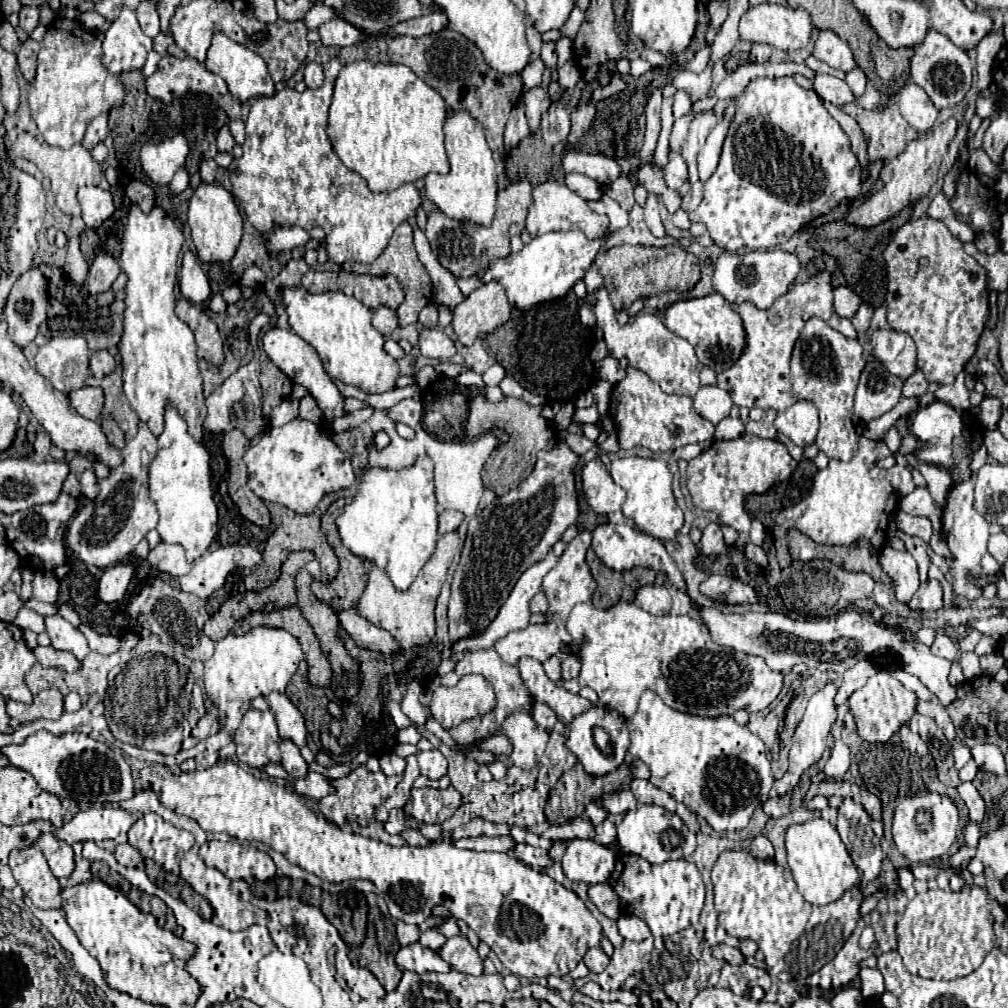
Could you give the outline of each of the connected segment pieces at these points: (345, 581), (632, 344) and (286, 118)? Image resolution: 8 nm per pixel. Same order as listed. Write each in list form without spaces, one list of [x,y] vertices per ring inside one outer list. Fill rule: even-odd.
[[[339,498],[337,502],[333,502],[333,504],[329,506],[329,510],[325,512],[325,516],[323,516],[323,520],[321,520],[321,530],[325,532],[327,542],[331,544],[331,548],[335,550],[335,554],[337,554],[337,558],[339,558],[339,562],[341,562],[339,574],[337,574],[337,578],[331,580],[329,584],[321,584],[321,582],[313,582],[313,584],[311,584],[313,594],[315,594],[323,604],[331,606],[335,612],[343,612],[343,610],[355,608],[357,602],[359,602],[359,598],[361,598],[361,594],[363,594],[363,590],[365,590],[365,586],[367,586],[367,576],[365,576],[363,560],[357,558],[355,554],[351,554],[349,548],[343,546],[343,542],[341,542],[341,538],[339,538],[339,532],[337,532],[337,526],[335,526],[335,518],[343,512],[343,508],[345,508],[345,500]]]
[[[643,312],[643,314],[637,314],[635,318],[631,318],[625,326],[619,326],[617,320],[607,320],[607,322],[597,320],[597,324],[603,330],[603,338],[605,338],[609,354],[611,354],[595,364],[601,380],[607,380],[611,384],[623,380],[625,368],[621,368],[619,360],[627,358],[629,366],[643,370],[667,394],[685,394],[685,396],[693,398],[697,394],[697,390],[701,388],[701,384],[699,384],[699,360],[695,356],[693,346],[685,338],[679,338],[673,332],[669,332],[659,316]]]
[[[331,58],[323,64],[325,82],[317,90],[295,92],[293,88],[283,88],[275,92],[271,98],[255,98],[251,102],[251,112],[247,118],[247,138],[243,144],[243,156],[235,158],[229,164],[231,176],[231,190],[233,196],[239,200],[241,208],[245,210],[247,220],[259,232],[271,232],[275,226],[301,226],[303,230],[311,230],[315,226],[323,228],[325,232],[325,246],[329,250],[329,260],[335,264],[343,262],[361,262],[371,264],[389,244],[393,230],[405,222],[409,216],[415,216],[421,196],[413,184],[403,184],[397,190],[375,194],[369,190],[365,180],[345,168],[345,164],[335,154],[331,140],[327,136],[327,112],[333,96],[333,84],[341,70],[341,62]]]

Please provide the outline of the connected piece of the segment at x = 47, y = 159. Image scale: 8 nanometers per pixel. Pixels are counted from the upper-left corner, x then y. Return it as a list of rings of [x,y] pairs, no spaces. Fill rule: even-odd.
[[[23,132],[23,134],[19,134],[17,142],[13,144],[13,152],[15,152],[15,156],[31,160],[43,172],[43,176],[51,180],[51,192],[55,196],[55,202],[61,208],[61,212],[65,212],[69,216],[81,216],[81,208],[79,208],[79,202],[77,202],[77,188],[81,184],[85,184],[89,178],[91,178],[91,184],[99,184],[101,178],[103,178],[101,164],[95,162],[91,152],[87,148],[83,148],[81,144],[75,144],[73,148],[63,150],[63,148],[57,148],[57,146],[39,144],[35,140],[35,136]]]

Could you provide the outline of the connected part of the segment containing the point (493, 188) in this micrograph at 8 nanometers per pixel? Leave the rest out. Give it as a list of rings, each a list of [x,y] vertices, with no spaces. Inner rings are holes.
[[[449,112],[445,122],[445,148],[449,156],[451,170],[449,174],[427,174],[425,192],[427,198],[449,218],[469,220],[479,226],[489,226],[495,218],[495,200],[497,200],[497,172],[493,154],[485,142],[483,128],[469,112]]]

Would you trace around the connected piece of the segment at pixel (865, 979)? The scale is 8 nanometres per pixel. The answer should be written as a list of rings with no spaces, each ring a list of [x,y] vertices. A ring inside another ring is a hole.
[[[861,968],[859,972],[861,978],[861,994],[863,998],[879,998],[885,988],[883,988],[883,976],[881,972],[875,968]]]

